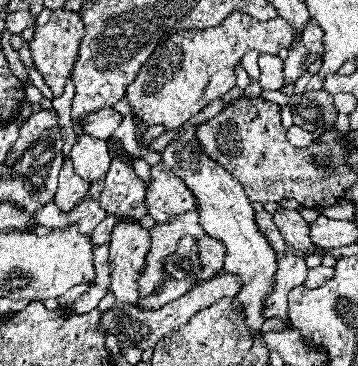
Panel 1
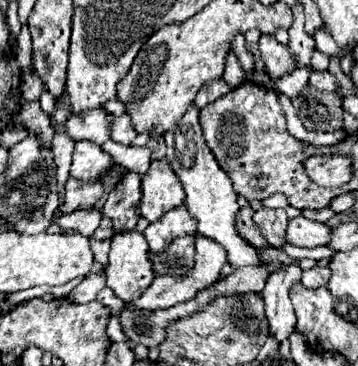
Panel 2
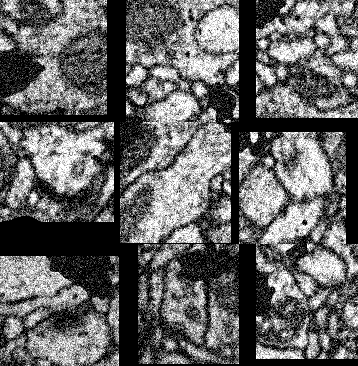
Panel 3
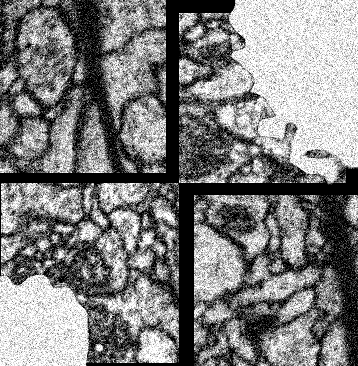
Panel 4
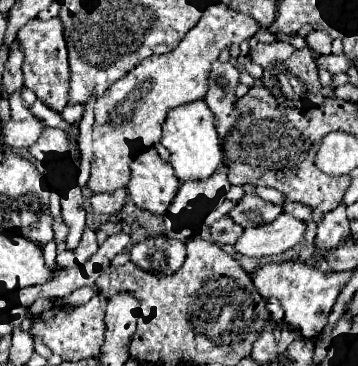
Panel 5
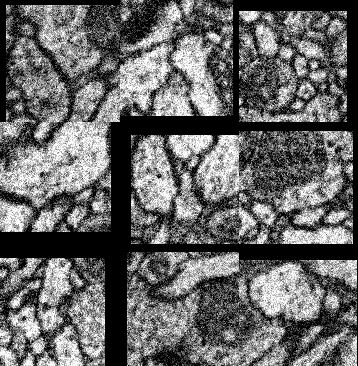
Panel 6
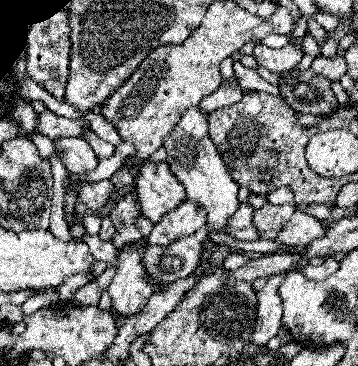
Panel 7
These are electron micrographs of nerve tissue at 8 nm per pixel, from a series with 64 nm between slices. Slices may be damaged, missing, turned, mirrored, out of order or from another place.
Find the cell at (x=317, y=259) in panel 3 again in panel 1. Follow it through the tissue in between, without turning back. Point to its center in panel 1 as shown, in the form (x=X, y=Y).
(x=91, y=160)

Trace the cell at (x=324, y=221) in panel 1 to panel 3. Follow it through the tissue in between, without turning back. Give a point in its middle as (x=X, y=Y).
(x=179, y=110)

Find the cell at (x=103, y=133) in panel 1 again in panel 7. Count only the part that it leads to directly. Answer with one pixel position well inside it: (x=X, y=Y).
(x=57, y=127)

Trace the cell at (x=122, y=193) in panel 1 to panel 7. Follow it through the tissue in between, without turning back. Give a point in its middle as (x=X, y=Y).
(x=125, y=214)

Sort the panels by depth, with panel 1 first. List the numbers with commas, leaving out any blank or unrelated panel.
1, 2, 7, 3, 5, 4, 6

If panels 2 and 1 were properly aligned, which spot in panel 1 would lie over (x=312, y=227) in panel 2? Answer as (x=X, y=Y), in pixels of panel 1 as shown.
(x=328, y=227)

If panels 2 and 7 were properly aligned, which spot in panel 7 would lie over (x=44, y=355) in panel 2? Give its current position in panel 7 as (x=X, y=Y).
(x=50, y=361)

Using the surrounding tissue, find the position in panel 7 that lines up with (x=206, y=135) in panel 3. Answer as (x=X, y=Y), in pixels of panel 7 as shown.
(x=214, y=14)

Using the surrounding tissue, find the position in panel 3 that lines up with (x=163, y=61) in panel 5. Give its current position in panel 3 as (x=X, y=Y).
(x=155, y=182)

